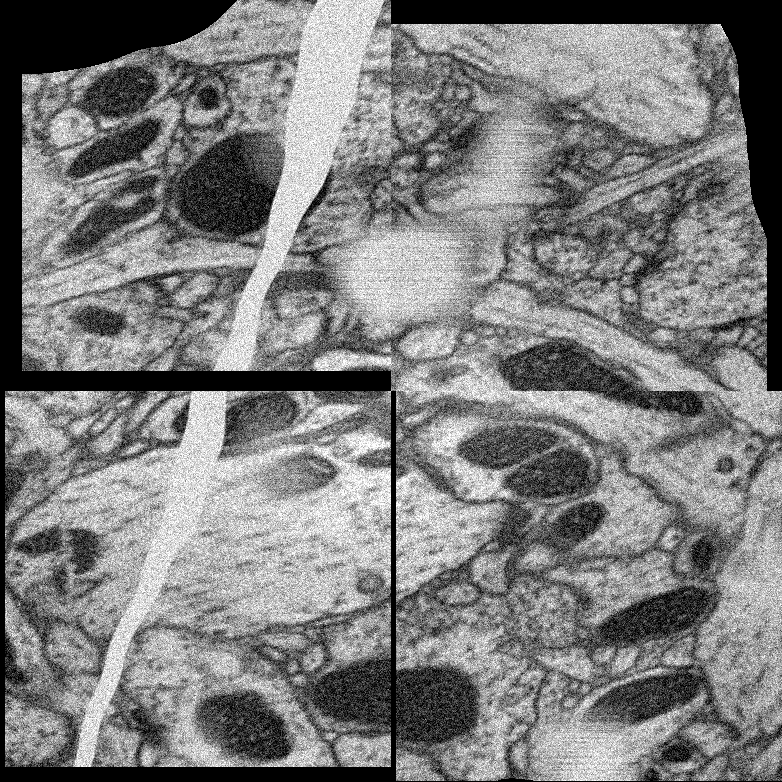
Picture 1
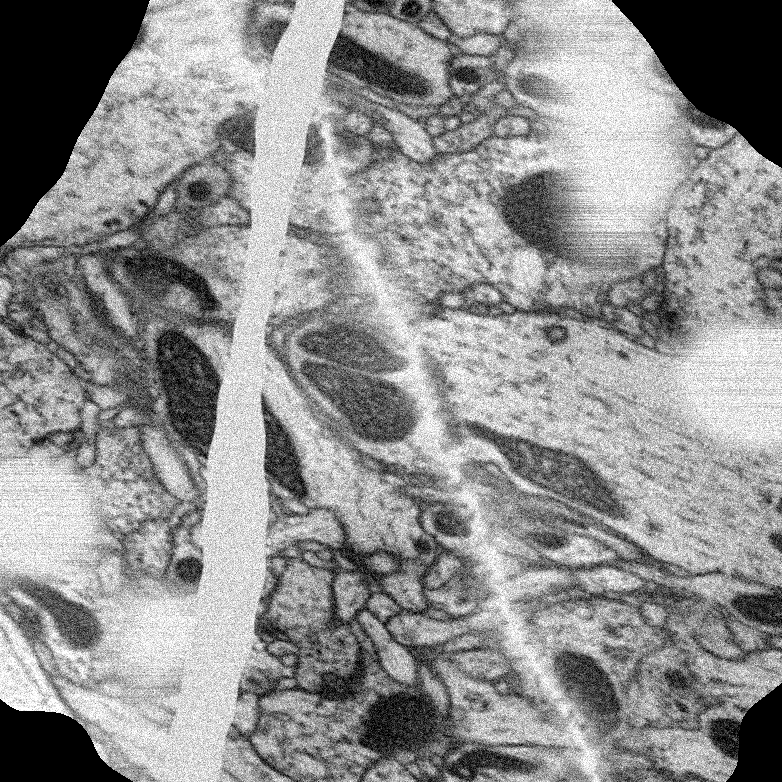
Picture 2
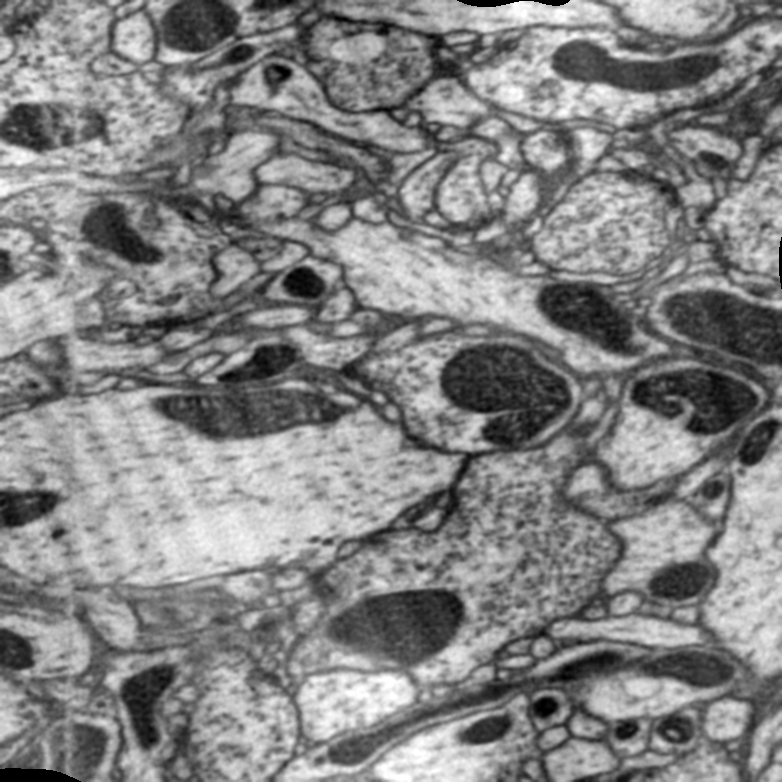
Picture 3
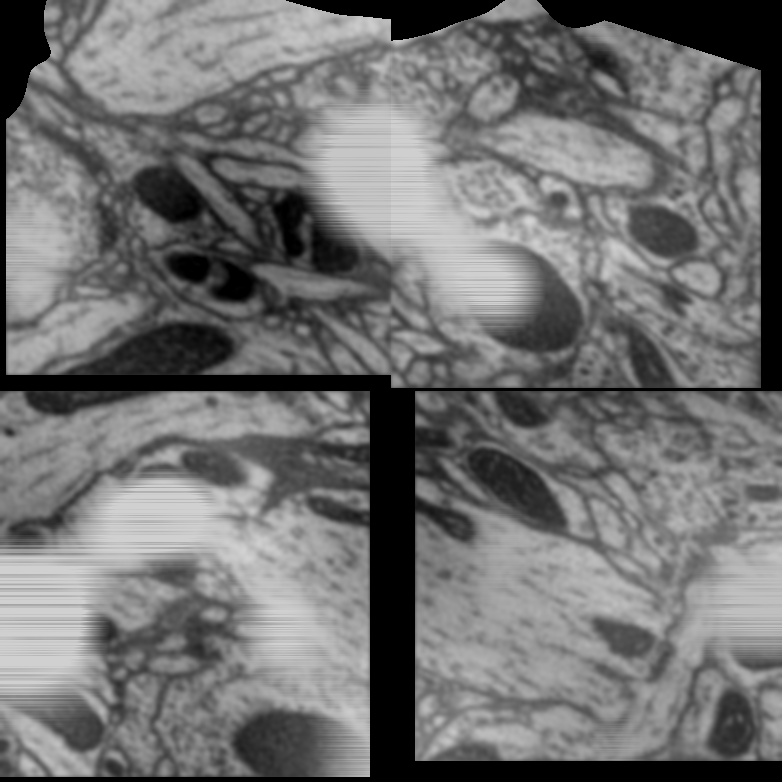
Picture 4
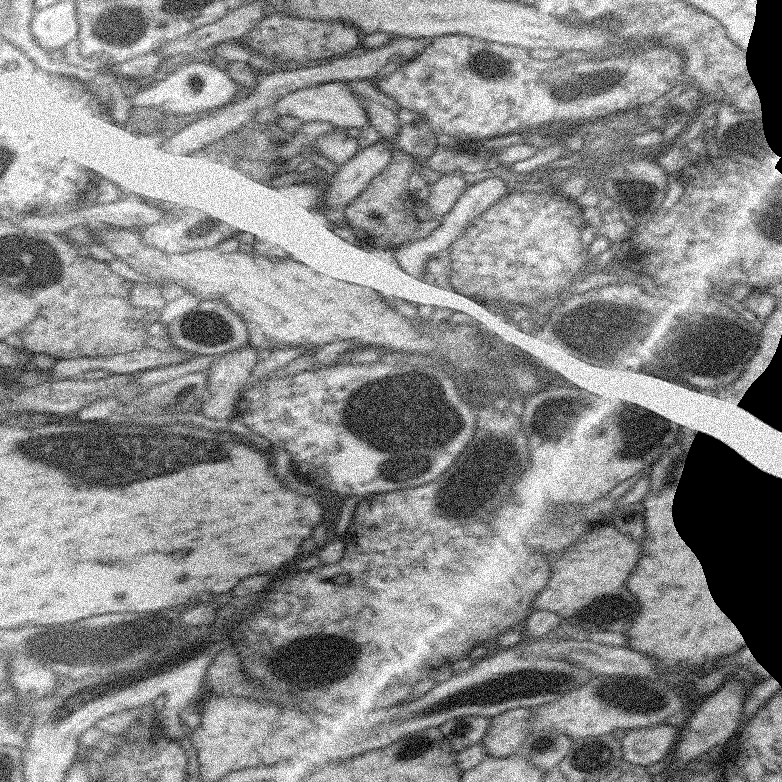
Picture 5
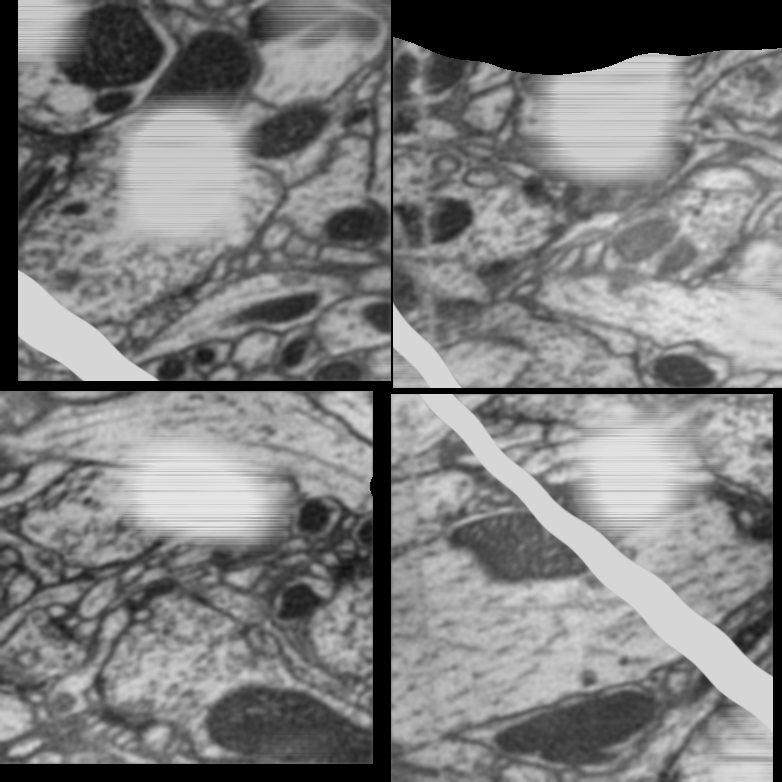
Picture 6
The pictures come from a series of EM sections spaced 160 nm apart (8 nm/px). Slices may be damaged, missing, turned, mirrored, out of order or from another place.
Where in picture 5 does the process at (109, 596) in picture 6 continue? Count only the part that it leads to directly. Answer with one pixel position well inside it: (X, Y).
(444, 196)

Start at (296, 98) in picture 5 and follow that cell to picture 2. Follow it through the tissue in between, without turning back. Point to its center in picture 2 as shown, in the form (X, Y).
(254, 669)

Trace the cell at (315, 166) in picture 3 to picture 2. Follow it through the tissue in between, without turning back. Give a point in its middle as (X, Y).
(397, 661)

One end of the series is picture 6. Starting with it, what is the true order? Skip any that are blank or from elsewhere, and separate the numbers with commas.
6, 5, 3, 2, 1, 4

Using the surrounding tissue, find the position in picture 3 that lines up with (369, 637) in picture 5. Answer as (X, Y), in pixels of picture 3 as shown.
(475, 594)

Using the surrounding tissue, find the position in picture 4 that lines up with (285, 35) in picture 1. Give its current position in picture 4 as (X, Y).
(481, 138)

